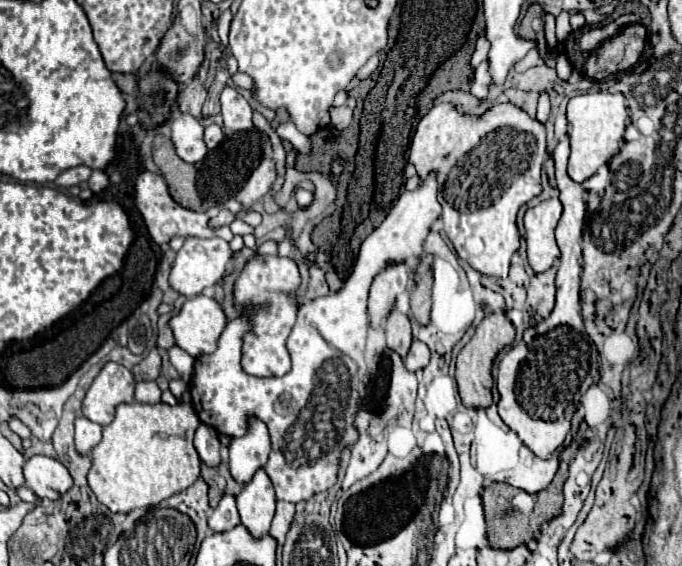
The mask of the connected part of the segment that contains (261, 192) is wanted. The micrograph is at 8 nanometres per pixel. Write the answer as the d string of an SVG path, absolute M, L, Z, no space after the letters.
M262 159L262 163L252 171L252 175L250 175L248 181L244 183L244 187L238 191L236 199L238 199L244 207L250 207L250 205L256 203L258 199L262 199L266 193L270 193L274 181L276 181L274 161L272 161L272 159Z

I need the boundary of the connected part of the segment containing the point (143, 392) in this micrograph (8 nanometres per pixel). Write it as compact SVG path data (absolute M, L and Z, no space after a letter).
M141 381L136 383L134 390L134 399L141 403L158 403L161 402L159 386L155 381Z

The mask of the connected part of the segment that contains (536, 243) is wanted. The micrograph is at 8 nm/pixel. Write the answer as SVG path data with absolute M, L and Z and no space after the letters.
M550 197L548 201L530 207L524 215L526 243L528 243L528 263L534 271L546 271L552 267L554 259L560 255L554 229L562 215L562 205L558 197Z

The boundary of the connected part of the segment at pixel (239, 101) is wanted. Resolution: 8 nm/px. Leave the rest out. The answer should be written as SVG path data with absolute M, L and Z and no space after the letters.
M226 87L222 91L220 107L222 107L220 113L224 119L224 127L229 132L248 131L254 127L252 125L252 107L234 87Z

